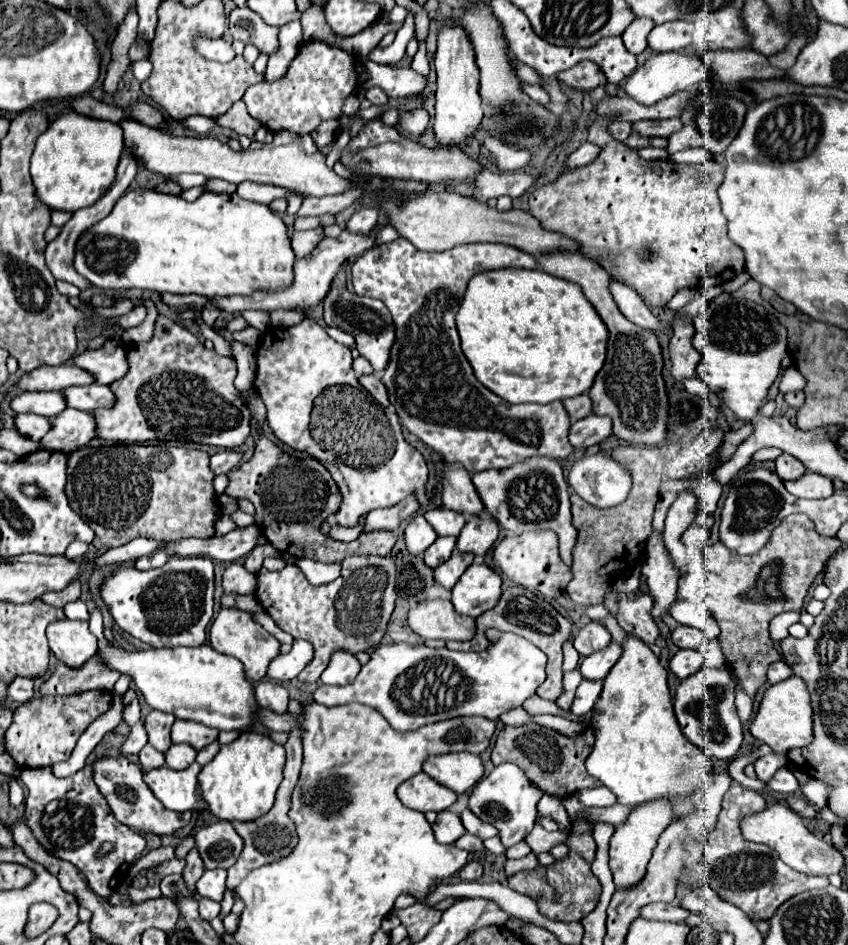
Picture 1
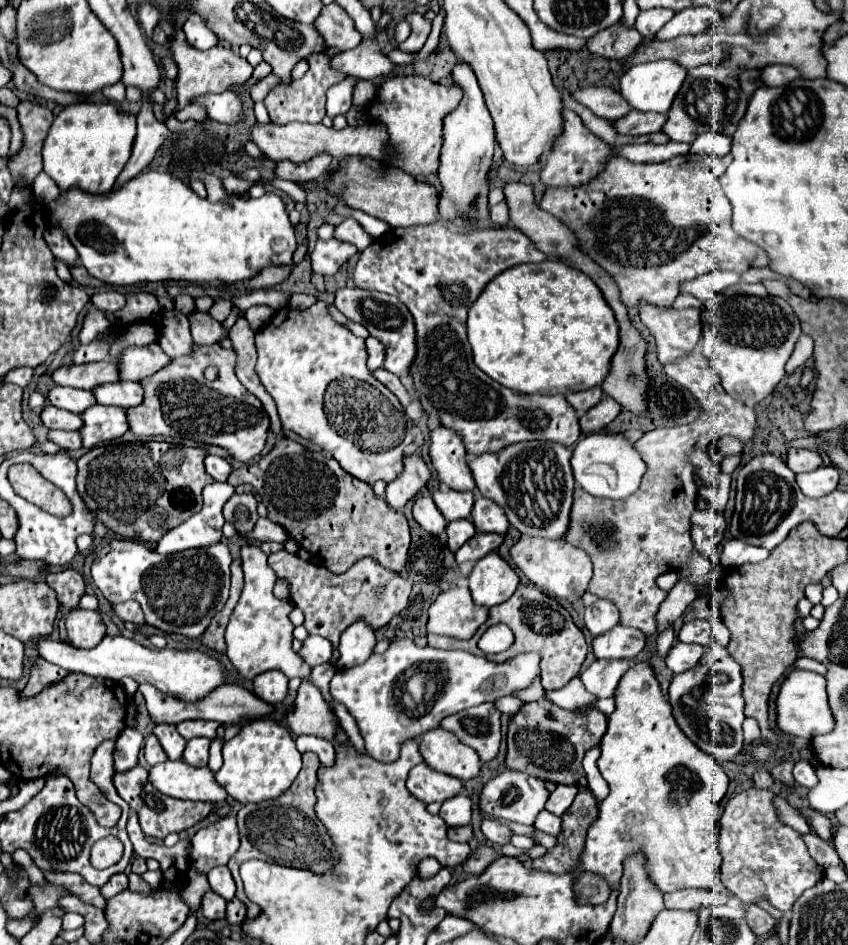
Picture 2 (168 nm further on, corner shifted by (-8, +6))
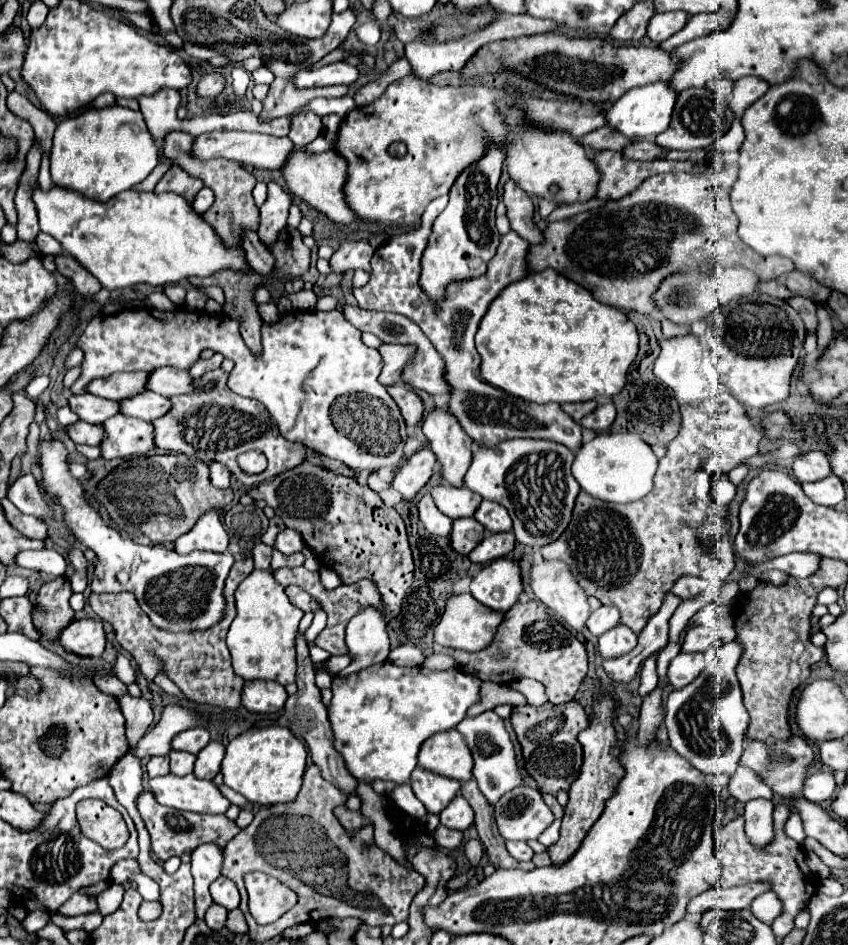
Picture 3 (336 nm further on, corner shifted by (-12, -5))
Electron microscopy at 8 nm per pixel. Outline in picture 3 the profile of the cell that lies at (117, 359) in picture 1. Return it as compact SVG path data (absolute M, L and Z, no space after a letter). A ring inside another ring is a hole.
M156 368L150 372L148 382L146 382L148 392L156 392L162 396L174 396L174 394L184 394L192 390L192 378L188 370L178 370L178 368Z

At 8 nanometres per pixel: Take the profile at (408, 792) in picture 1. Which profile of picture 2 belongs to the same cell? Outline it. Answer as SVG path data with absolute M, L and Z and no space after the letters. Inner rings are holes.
M420 763L410 771L406 787L416 799L424 803L432 803L432 801L442 803L462 791L462 781L446 773L434 771L426 763Z

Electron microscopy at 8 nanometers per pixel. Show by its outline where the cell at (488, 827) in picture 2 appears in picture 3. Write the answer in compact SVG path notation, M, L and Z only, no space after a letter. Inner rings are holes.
M508 840L506 842L506 850L510 852L510 856L514 856L516 860L530 860L534 856L532 848L526 844L526 842L512 842Z

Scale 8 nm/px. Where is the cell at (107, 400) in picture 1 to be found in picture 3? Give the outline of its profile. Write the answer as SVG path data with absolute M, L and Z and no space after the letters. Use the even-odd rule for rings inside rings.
M140 392L132 398L120 400L120 414L152 422L152 420L164 416L168 412L168 406L170 406L170 402L164 396L152 394L152 392Z

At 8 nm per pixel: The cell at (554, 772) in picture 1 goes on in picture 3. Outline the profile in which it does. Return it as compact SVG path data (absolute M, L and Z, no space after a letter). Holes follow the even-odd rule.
M578 704L552 706L516 706L512 710L512 728L518 736L524 756L524 768L534 778L538 790L544 794L558 794L560 790L570 790L572 782L580 776L582 768L582 746L576 736L590 726L590 718Z

